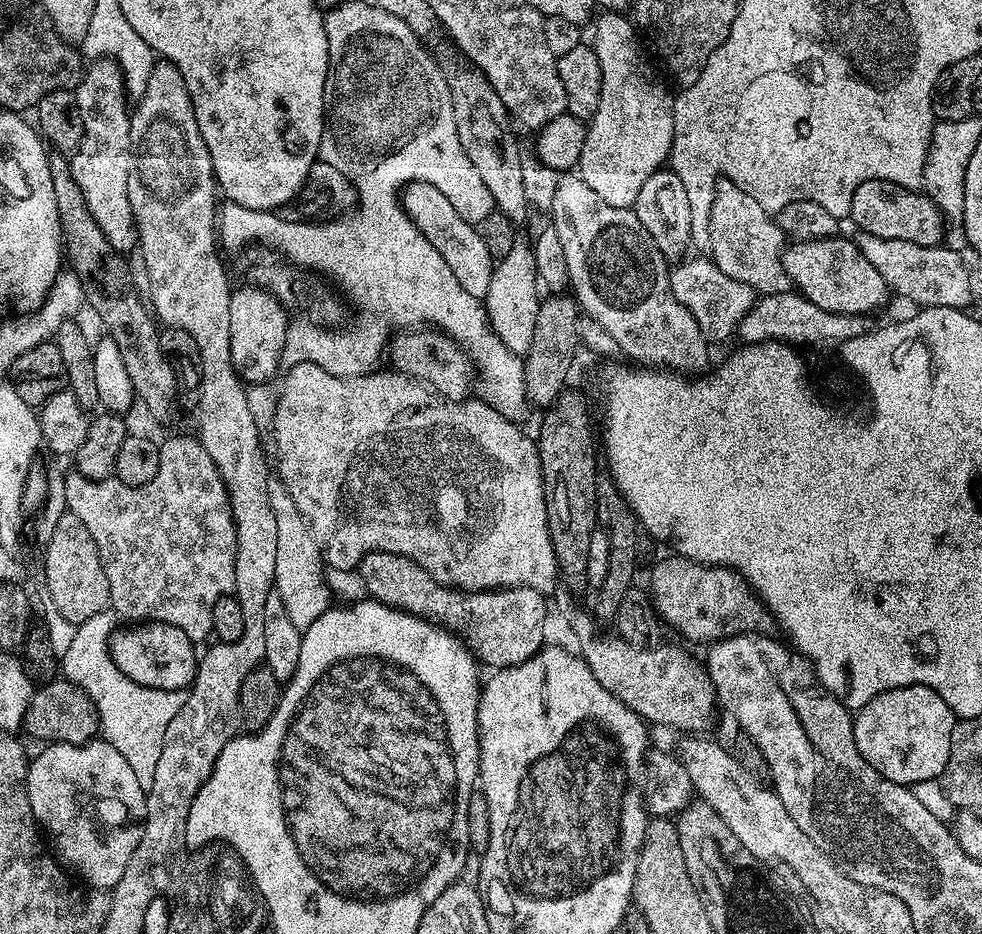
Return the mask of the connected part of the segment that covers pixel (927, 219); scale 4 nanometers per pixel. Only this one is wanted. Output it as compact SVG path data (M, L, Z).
M885 180L862 182L862 186L854 190L850 220L857 224L860 232L869 232L883 240L914 242L923 248L937 247L946 231L938 206L923 191L903 188Z

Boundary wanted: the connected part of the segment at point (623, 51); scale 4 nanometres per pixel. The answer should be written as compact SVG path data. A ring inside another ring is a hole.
M601 11L595 17L595 24L594 47L602 65L602 98L598 102L598 114L587 125L578 175L602 202L632 208L646 178L669 163L674 138L674 96L664 89L651 62L644 57L638 29L625 13Z

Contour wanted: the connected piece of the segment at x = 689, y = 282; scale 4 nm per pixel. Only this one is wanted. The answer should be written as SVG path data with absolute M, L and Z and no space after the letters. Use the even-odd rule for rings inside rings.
M711 259L687 260L677 263L674 268L678 277L674 284L676 300L685 304L690 314L694 314L705 340L724 340L731 332L733 335L739 329L742 318L746 318L749 310L756 305L758 294L750 286L734 282L734 278L722 274L722 270L718 270L718 266L713 264Z

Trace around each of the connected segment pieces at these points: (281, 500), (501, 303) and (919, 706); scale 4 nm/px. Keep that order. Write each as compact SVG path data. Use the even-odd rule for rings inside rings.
M278 478L268 481L268 501L274 510L274 519L278 526L274 590L282 598L282 606L286 606L290 622L294 622L296 628L303 630L309 628L321 614L328 611L333 603L331 590L324 585L324 557L321 556L318 542L302 518L298 506L294 506L294 498L290 498L286 486Z
M517 242L506 258L495 261L493 278L489 292L483 298L488 320L492 323L494 334L502 340L502 346L523 358L530 350L530 341L534 339L534 322L538 322L541 293L536 293L538 279L533 249L524 242Z
M911 684L886 690L855 713L852 729L858 754L890 782L911 786L927 780L940 780L948 769L950 738L958 718L934 690Z

